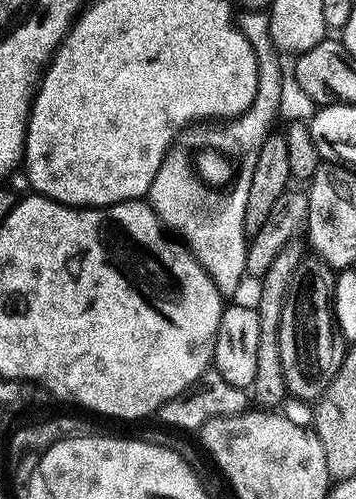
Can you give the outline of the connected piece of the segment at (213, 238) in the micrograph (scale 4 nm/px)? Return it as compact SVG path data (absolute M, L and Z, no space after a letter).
M172 143L165 151L165 159L161 159L161 167L157 167L157 175L153 175L153 183L145 200L168 234L177 235L178 240L182 241L201 263L201 267L213 279L217 291L222 293L224 298L231 299L238 291L239 284L245 281L247 272L245 259L249 238L243 231L243 193L235 193L235 197L231 195L231 201L227 201L223 209L215 209L215 217L207 217L207 213L199 213L199 209L207 205L207 197L195 197L195 201L191 201L191 189L199 189L202 184L199 177L191 181L194 176L195 170L187 173L187 169L179 165L179 149Z

